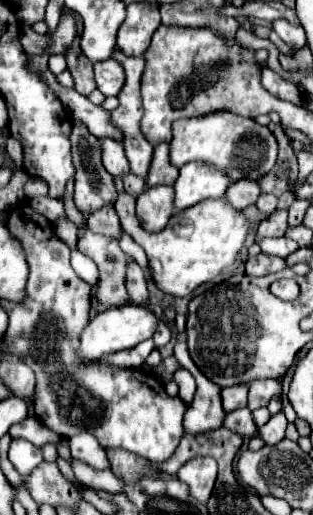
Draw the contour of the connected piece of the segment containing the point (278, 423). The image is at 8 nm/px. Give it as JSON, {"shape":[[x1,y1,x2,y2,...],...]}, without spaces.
{"shape":[[283,412,271,416,271,420,259,428,259,436,265,440,265,444,277,444,285,438,287,430,287,418]]}

